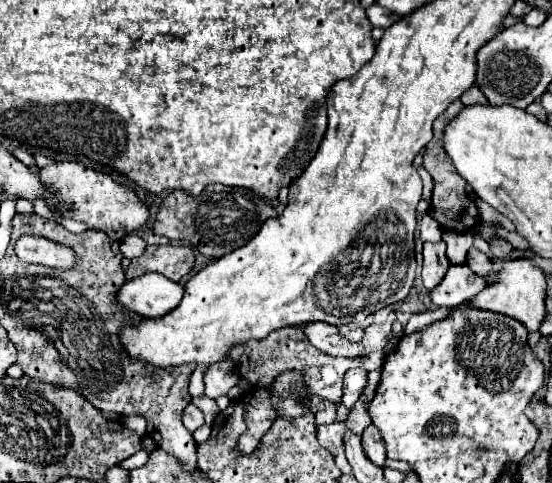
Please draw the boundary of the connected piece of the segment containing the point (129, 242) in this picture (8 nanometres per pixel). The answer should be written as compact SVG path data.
M126 235L126 237L122 239L120 249L122 249L122 255L124 255L124 257L134 259L134 257L140 257L140 255L144 253L146 241L144 241L140 235Z

